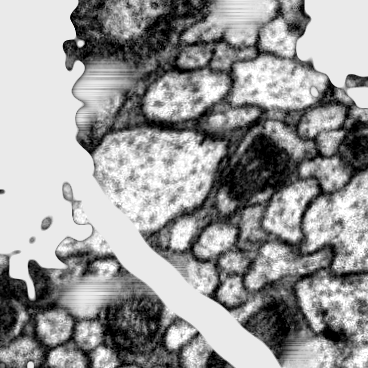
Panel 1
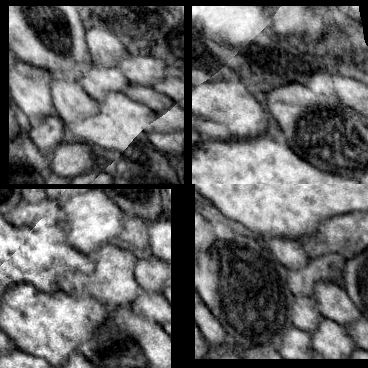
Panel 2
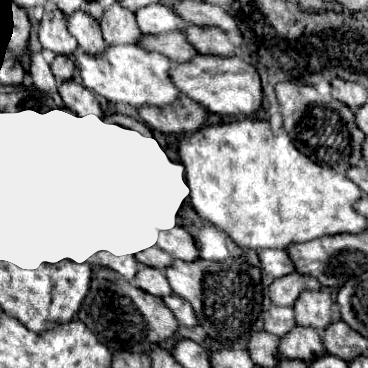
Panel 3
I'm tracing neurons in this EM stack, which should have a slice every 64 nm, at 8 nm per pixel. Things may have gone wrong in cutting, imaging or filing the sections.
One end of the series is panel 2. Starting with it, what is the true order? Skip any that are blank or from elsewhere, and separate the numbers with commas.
2, 3, 1

